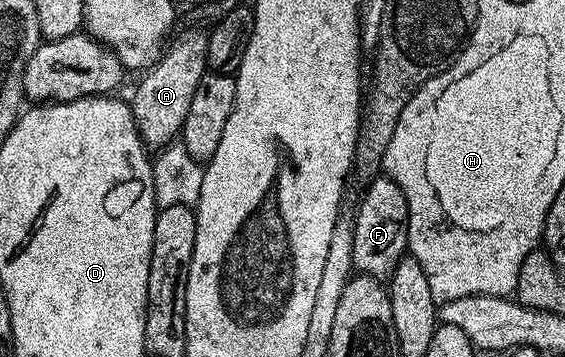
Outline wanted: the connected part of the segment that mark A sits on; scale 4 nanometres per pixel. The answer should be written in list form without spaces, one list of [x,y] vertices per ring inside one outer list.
[[[187,27],[182,33],[183,35],[174,44],[171,42],[157,62],[141,76],[143,79],[134,91],[134,99],[129,100],[138,135],[150,149],[165,147],[181,132],[184,117],[188,117],[188,108],[192,105],[192,96],[195,95],[202,76],[208,71],[207,32],[196,27]]]

